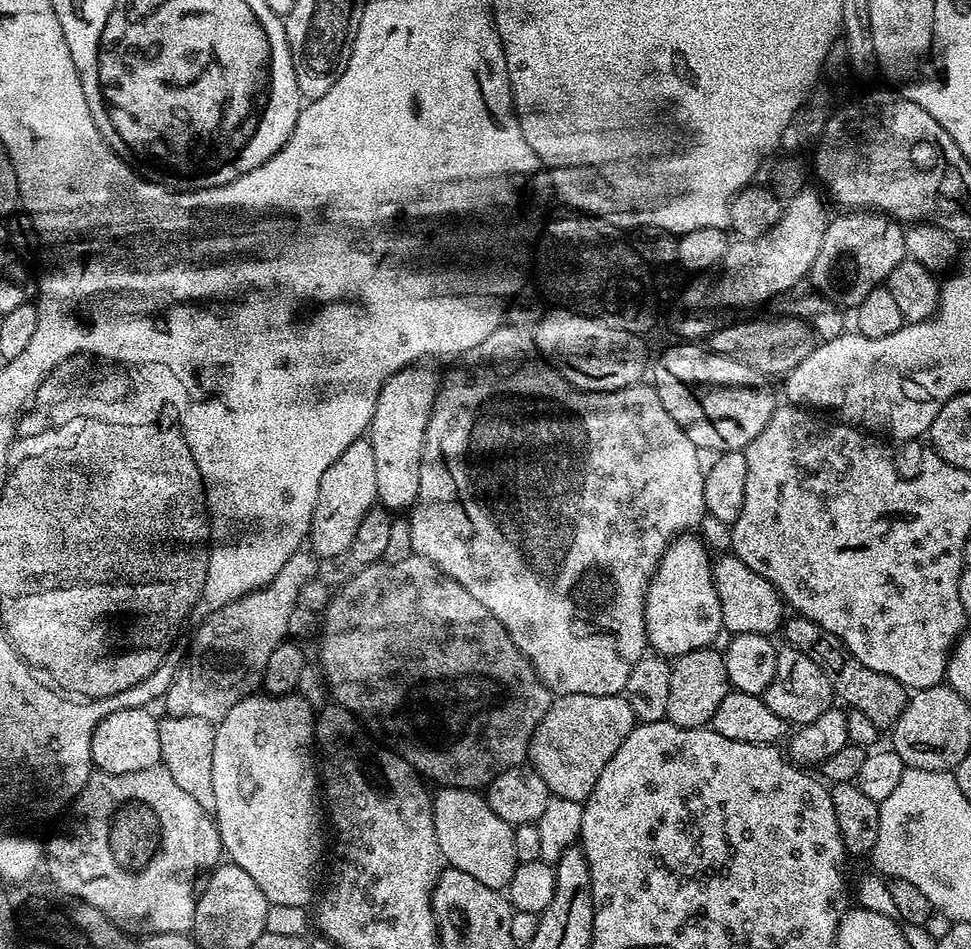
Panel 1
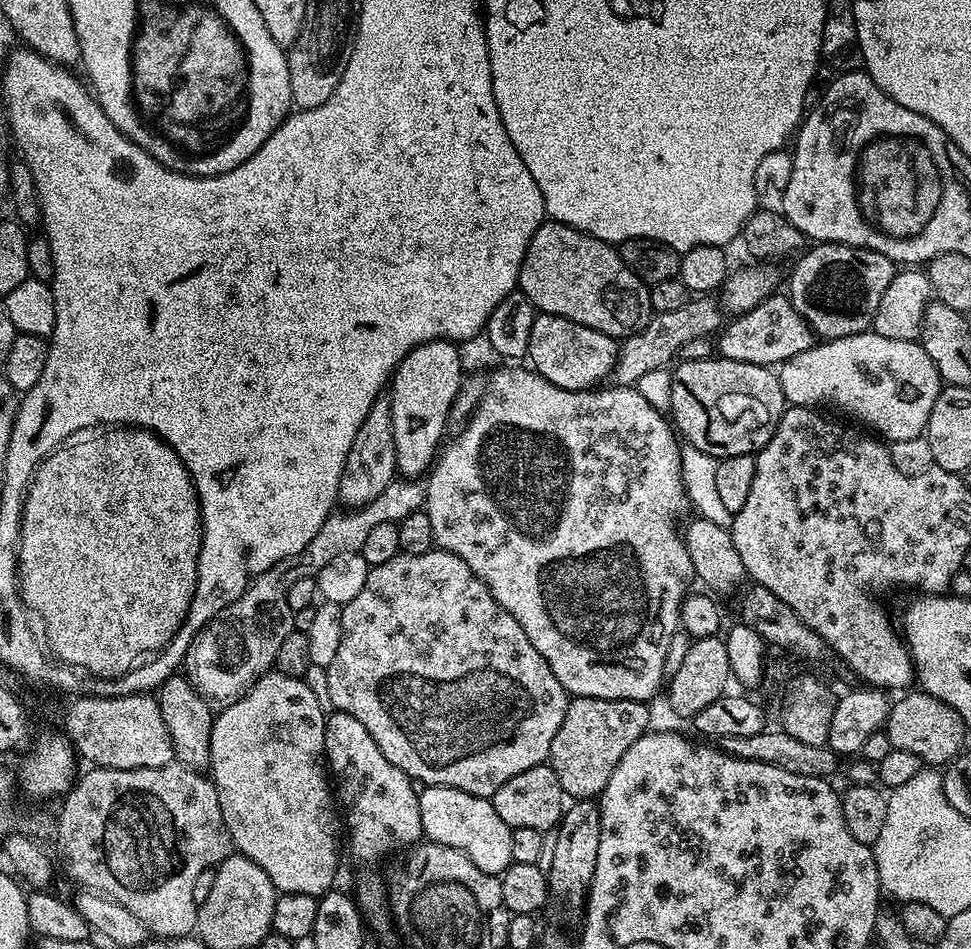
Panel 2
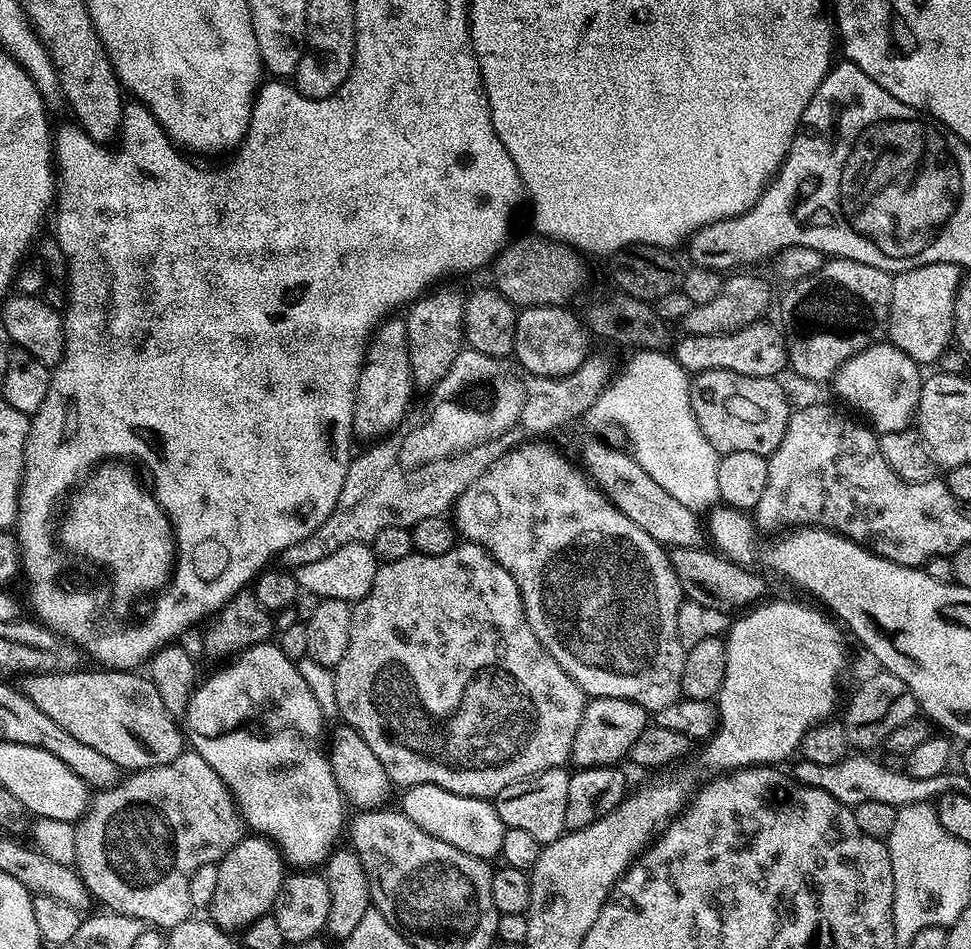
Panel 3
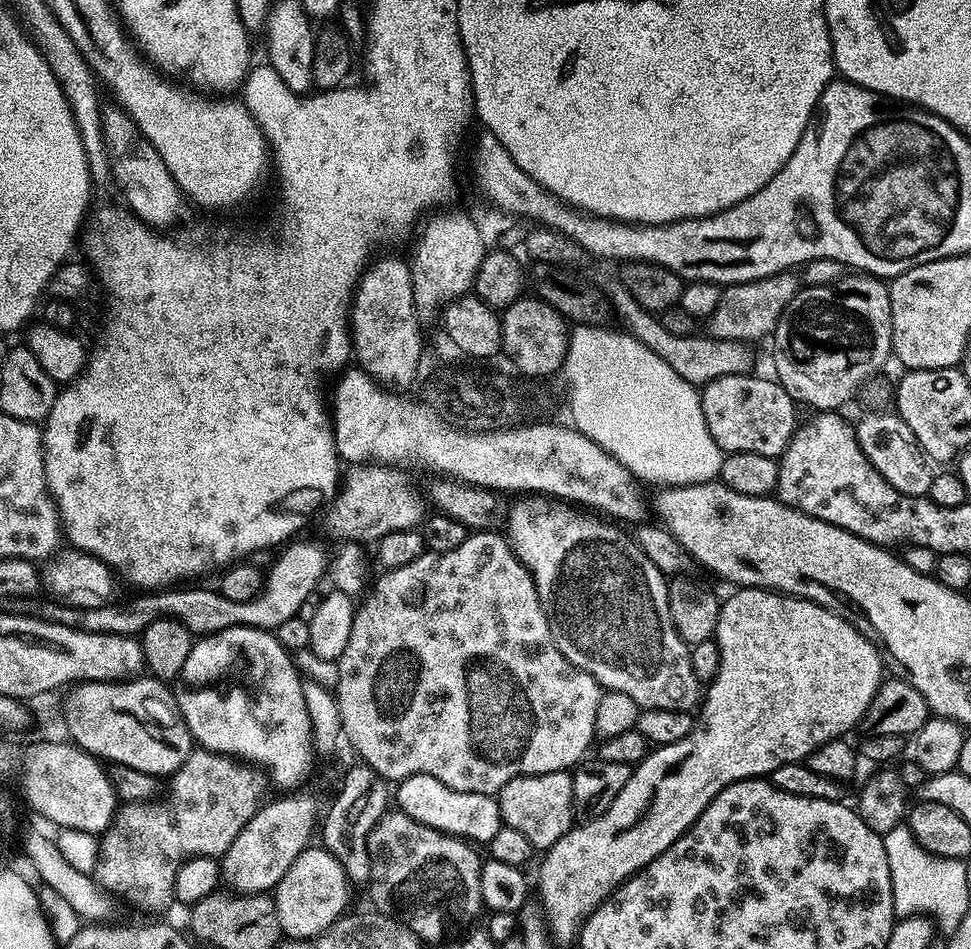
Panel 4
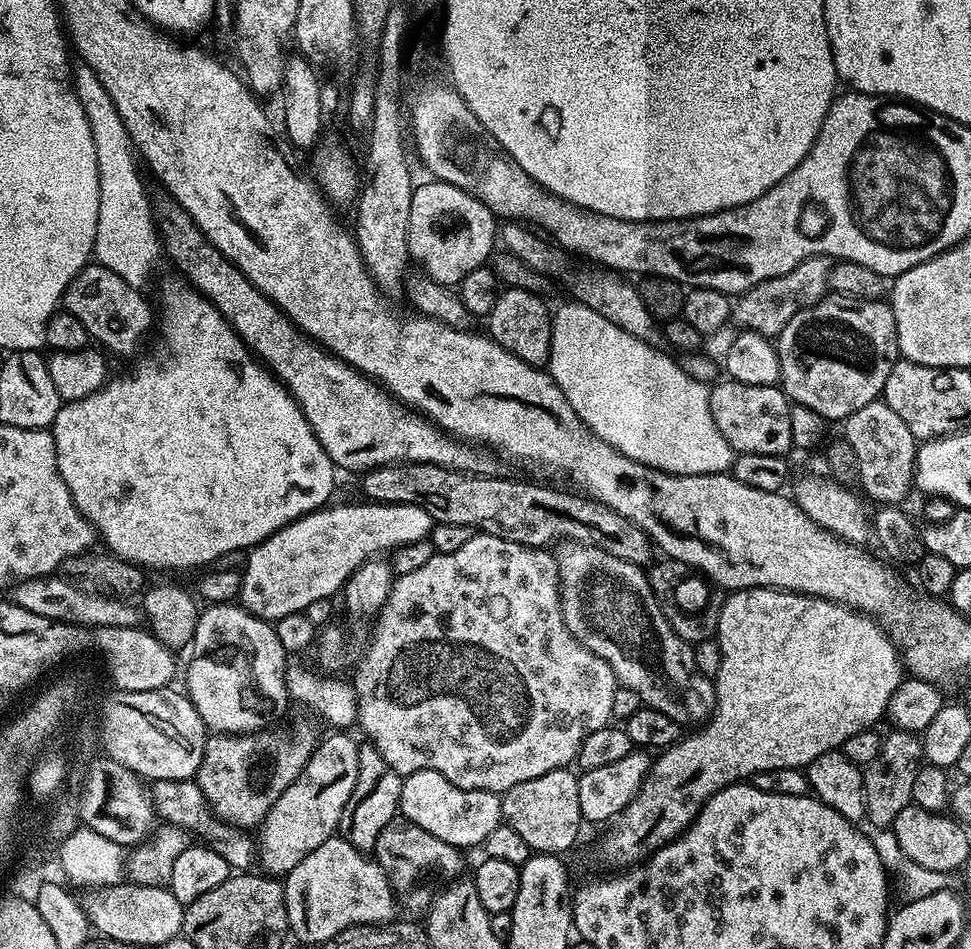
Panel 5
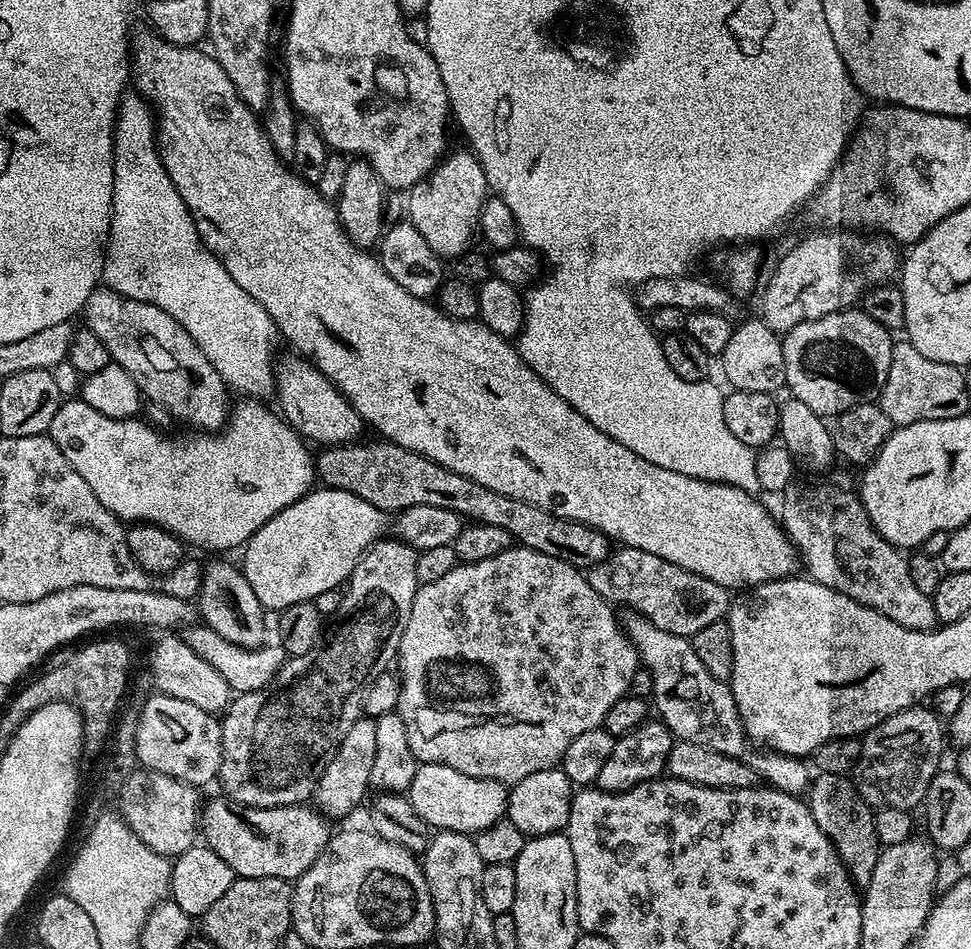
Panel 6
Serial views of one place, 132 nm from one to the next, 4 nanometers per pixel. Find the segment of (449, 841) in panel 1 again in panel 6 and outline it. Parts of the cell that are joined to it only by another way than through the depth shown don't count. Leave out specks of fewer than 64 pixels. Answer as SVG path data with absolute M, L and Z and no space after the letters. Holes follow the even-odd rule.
M420 764L407 790L408 801L432 830L454 830L475 834L494 826L494 822L505 819L508 811L508 788L496 780L470 778L454 766Z

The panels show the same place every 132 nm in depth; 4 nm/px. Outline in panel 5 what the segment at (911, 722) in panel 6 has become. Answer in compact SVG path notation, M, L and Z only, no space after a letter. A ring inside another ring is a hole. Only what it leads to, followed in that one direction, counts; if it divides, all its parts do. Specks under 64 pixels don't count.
M892 730L881 739L878 758L863 769L867 823L877 824L875 827L880 830L887 829L905 806L913 803L914 778L924 763L924 742L917 733Z

